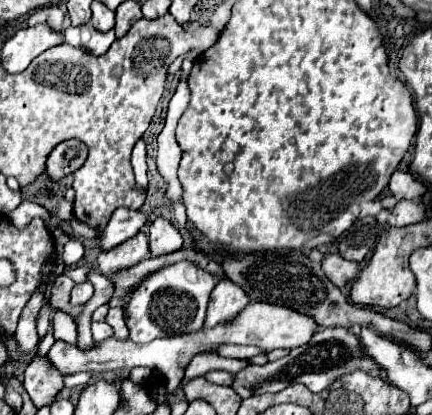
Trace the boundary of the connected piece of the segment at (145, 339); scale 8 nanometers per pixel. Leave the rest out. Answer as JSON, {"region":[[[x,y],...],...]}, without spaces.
{"region":[[[179,261],[147,275],[147,279],[143,279],[143,283],[131,291],[129,303],[123,307],[123,317],[131,339],[135,339],[135,343],[149,343],[157,337],[199,331],[205,321],[205,311],[213,287],[215,277],[189,261]]]}

